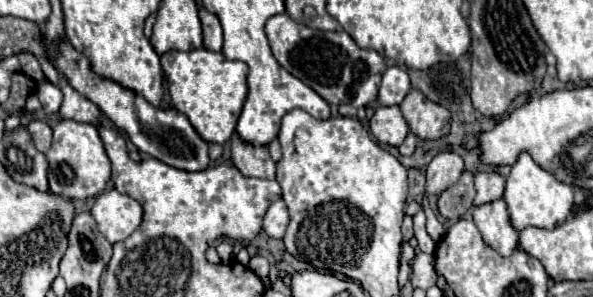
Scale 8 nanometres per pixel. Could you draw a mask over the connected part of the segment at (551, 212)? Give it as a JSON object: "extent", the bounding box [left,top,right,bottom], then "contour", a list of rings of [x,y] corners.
{"extent":[504,153,574,229],"contour":[[[520,153],[518,161],[512,165],[512,171],[506,179],[506,191],[504,191],[504,199],[508,203],[508,211],[510,211],[510,221],[514,225],[514,229],[524,229],[524,227],[542,227],[542,229],[552,229],[560,223],[564,223],[564,219],[568,217],[568,213],[572,211],[574,205],[574,187],[556,179],[550,171],[542,169],[530,153]]]}

